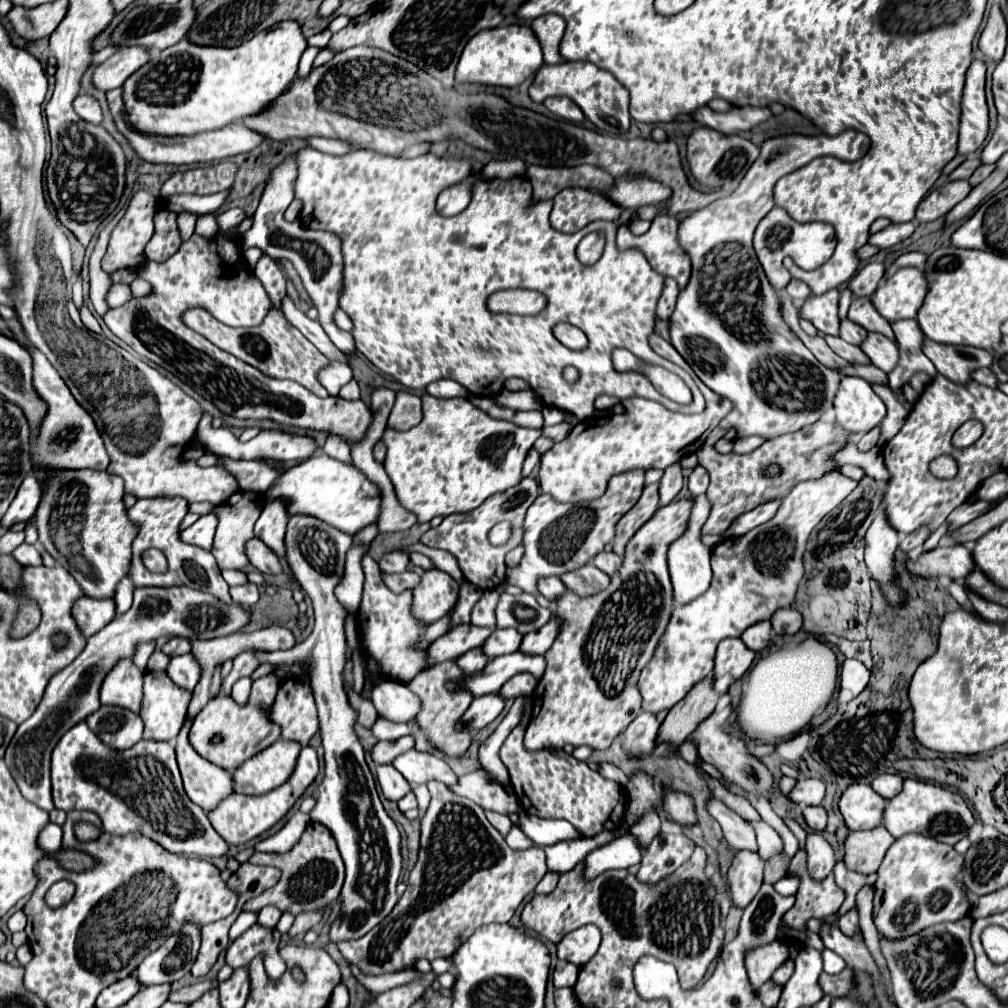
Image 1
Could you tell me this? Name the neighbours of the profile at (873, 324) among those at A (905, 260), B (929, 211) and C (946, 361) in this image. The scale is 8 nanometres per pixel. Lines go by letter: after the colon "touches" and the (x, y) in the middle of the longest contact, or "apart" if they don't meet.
A: apart
B: apart
C: apart

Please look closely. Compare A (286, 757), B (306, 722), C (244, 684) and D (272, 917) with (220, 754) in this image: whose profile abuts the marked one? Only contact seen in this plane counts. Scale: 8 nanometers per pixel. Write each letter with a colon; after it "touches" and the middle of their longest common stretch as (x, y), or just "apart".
A: touches (254, 755)
B: touches (269, 709)
C: touches (247, 699)
D: apart

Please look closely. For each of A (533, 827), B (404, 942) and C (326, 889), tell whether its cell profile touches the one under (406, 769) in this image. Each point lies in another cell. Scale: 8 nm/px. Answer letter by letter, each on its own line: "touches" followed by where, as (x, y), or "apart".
A: apart
B: touches (436, 780)
C: apart

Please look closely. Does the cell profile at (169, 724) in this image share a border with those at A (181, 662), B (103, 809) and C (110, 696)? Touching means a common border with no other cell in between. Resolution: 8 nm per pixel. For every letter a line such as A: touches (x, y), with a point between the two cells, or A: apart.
A: touches (177, 683)
B: touches (157, 740)
C: touches (143, 692)

